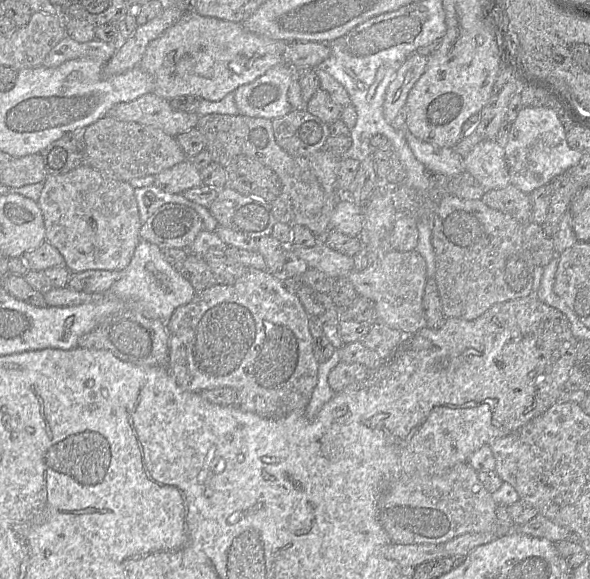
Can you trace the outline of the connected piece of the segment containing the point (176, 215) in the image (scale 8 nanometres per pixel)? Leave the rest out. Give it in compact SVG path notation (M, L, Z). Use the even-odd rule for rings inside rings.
M168 203L158 208L142 224L140 239L156 244L160 249L188 249L203 230L200 215L192 208Z

